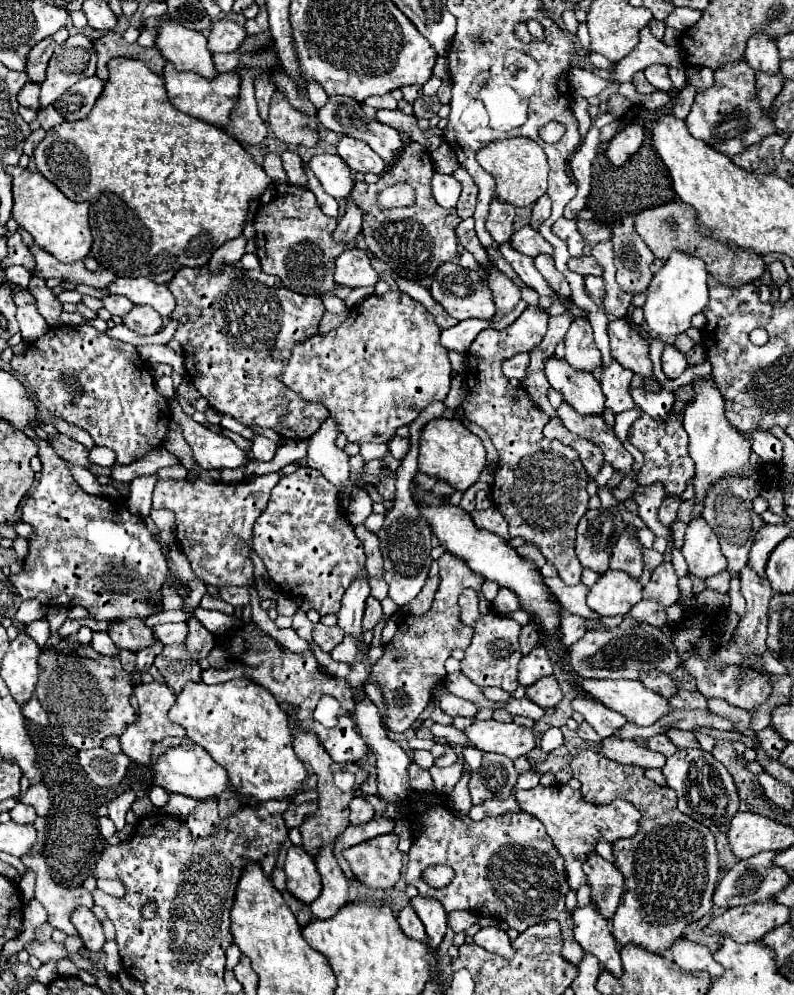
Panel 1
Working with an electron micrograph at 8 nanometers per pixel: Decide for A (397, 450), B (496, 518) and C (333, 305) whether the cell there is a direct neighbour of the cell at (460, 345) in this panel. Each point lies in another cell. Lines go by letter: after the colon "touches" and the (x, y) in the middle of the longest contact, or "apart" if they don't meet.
A: apart
B: apart
C: apart

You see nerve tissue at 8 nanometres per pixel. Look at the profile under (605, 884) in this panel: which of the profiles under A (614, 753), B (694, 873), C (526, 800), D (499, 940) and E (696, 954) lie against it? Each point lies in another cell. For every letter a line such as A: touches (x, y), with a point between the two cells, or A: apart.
A: apart
B: touches (623, 888)
C: touches (583, 864)
D: apart
E: apart

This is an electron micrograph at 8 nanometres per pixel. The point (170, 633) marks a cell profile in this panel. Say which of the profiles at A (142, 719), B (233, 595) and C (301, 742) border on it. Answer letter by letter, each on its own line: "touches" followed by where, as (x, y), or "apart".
A: apart
B: apart
C: apart

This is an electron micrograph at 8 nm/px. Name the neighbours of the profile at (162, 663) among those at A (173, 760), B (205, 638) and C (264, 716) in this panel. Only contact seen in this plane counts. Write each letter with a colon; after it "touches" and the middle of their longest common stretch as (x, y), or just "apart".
A: apart
B: touches (189, 653)
C: touches (188, 682)

